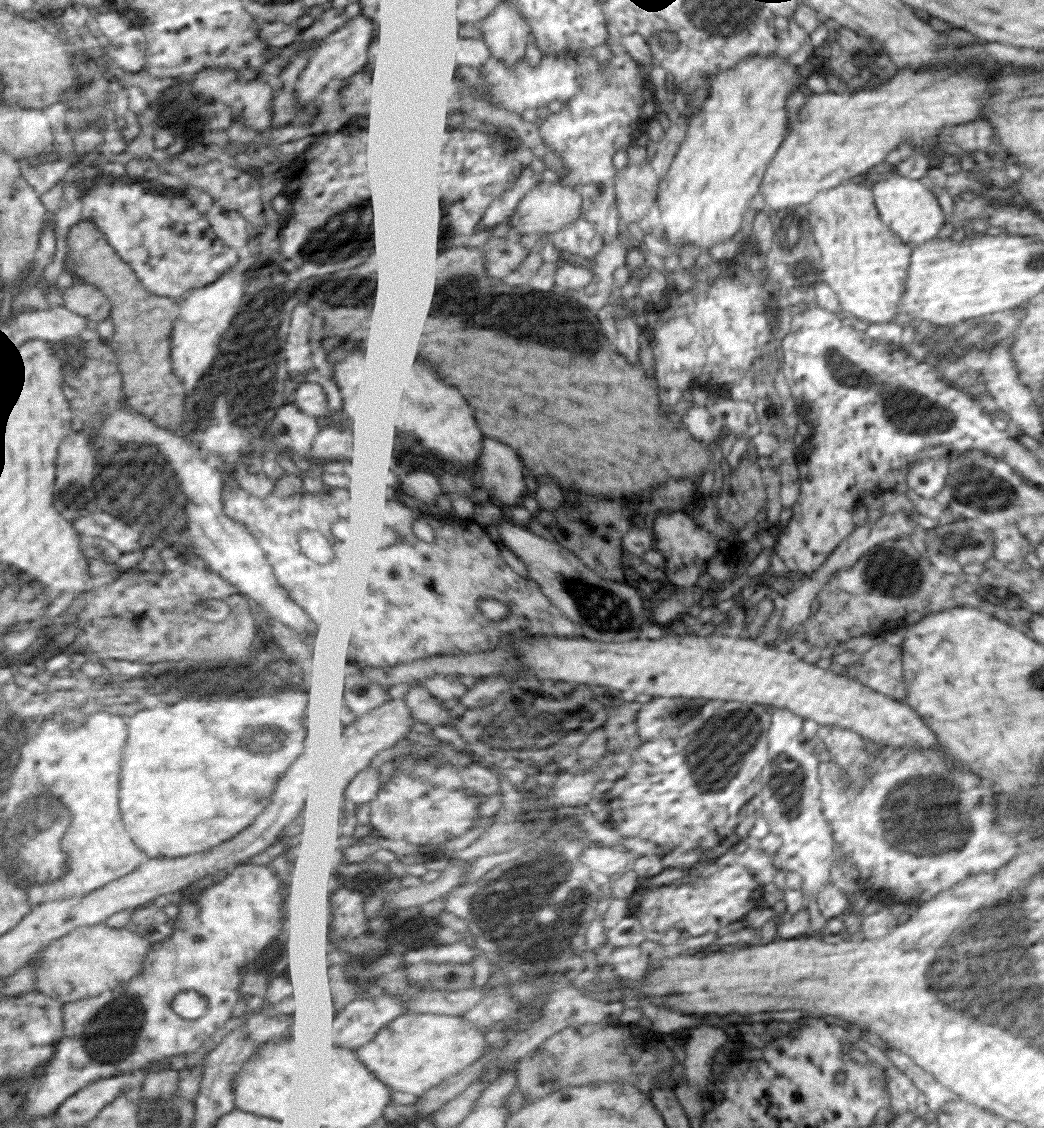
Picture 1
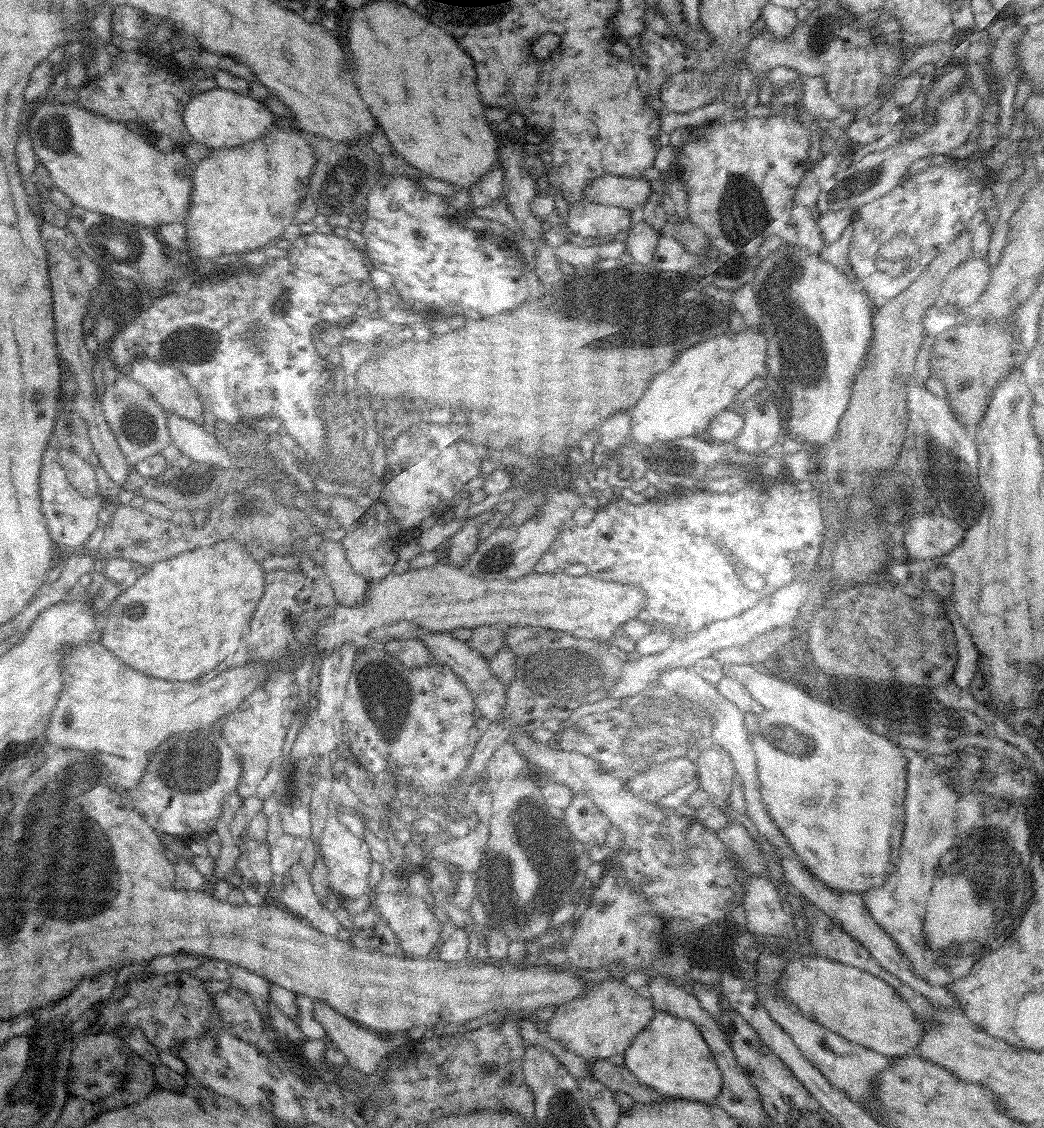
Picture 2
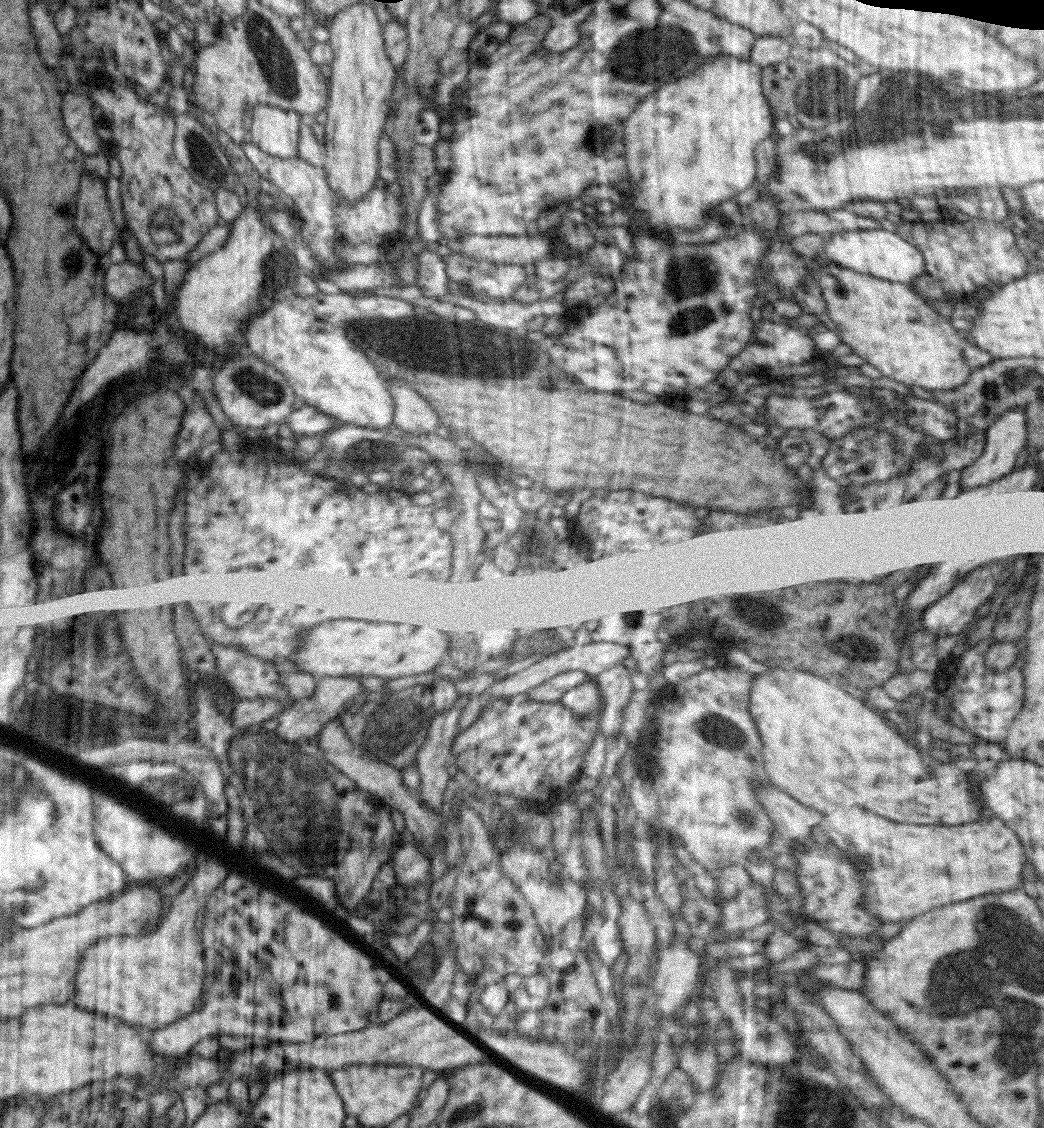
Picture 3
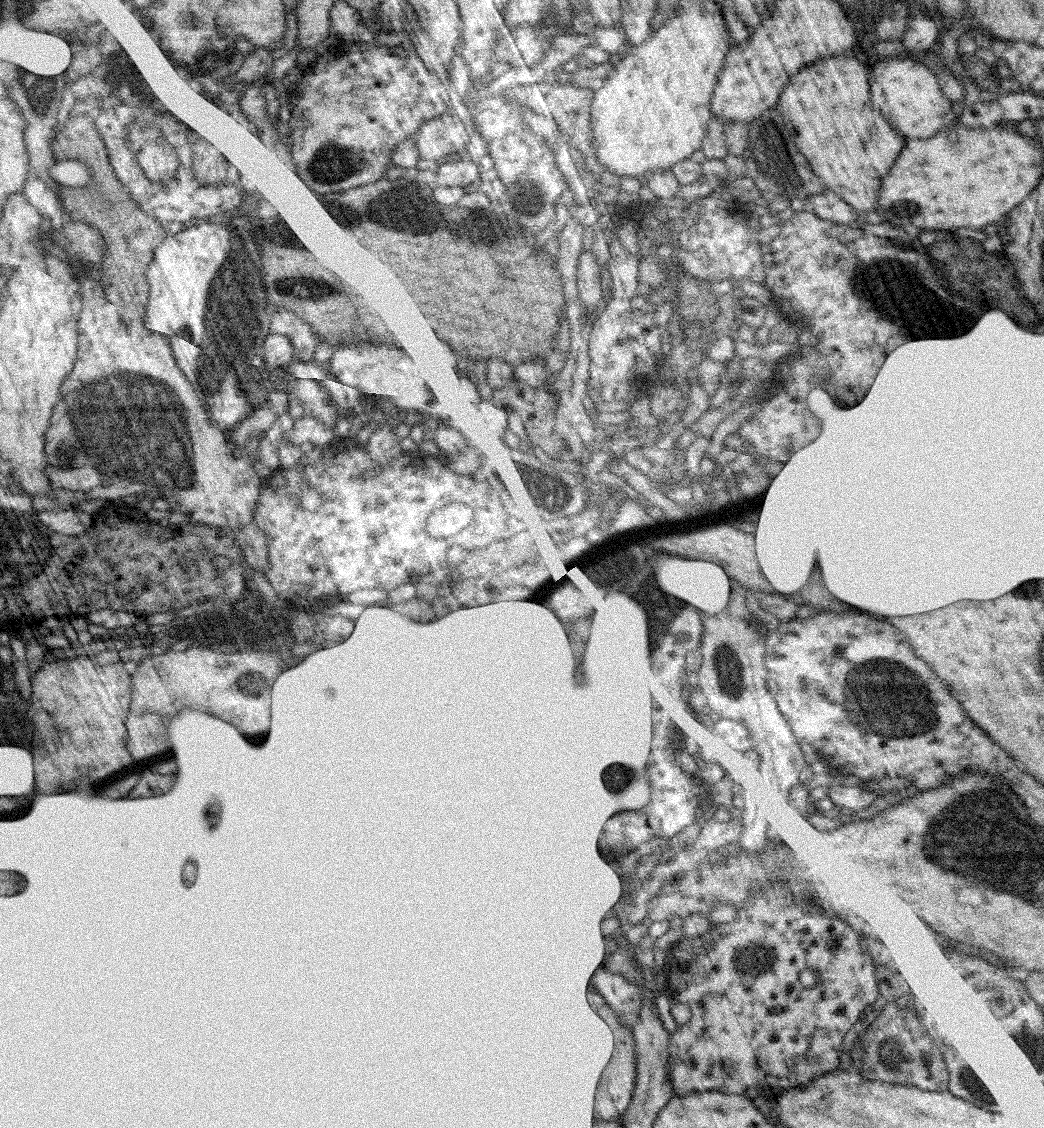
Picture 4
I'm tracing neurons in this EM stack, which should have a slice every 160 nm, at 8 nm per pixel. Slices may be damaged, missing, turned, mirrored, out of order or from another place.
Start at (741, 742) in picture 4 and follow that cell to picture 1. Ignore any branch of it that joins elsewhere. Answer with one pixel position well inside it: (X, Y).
(766, 867)

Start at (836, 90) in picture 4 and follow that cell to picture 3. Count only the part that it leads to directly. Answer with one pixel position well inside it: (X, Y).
(890, 326)

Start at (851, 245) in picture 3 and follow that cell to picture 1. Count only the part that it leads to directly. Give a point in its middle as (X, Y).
(907, 207)

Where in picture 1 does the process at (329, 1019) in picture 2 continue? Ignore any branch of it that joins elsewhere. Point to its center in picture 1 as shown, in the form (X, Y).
(701, 1048)

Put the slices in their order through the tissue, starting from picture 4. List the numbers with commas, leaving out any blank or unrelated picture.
4, 1, 2, 3

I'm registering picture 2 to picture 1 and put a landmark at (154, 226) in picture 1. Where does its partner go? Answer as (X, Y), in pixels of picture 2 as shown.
(901, 226)

